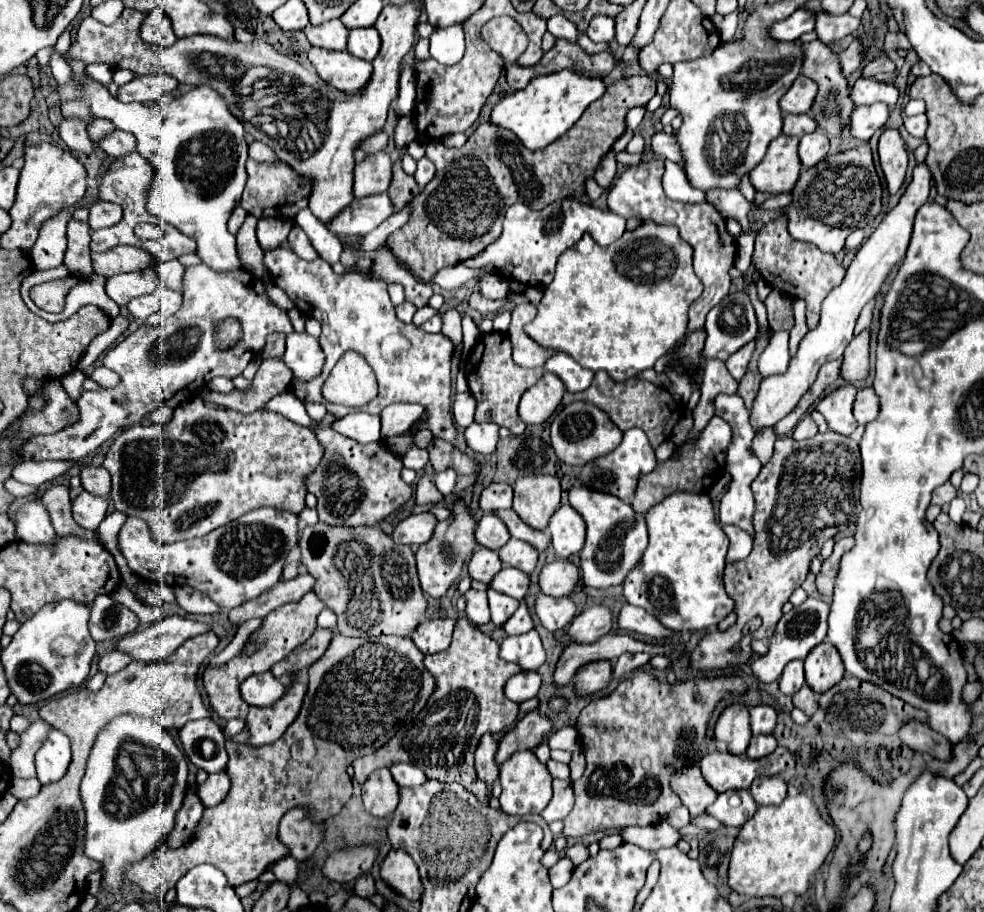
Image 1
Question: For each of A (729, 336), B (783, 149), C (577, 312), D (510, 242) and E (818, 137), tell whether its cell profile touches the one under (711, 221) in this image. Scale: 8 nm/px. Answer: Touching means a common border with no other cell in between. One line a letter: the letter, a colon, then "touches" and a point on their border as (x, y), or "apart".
A: touches (712, 308)
B: apart
C: touches (693, 270)
D: touches (616, 213)
E: apart

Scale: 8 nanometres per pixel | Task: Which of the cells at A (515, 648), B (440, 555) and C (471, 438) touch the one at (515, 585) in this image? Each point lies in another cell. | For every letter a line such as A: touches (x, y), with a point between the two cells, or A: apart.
A: apart
B: apart
C: apart

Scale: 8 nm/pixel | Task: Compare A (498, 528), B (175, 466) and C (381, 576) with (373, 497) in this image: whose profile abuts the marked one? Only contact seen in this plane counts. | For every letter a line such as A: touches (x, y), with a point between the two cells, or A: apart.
A: apart
B: touches (318, 462)
C: touches (324, 522)

